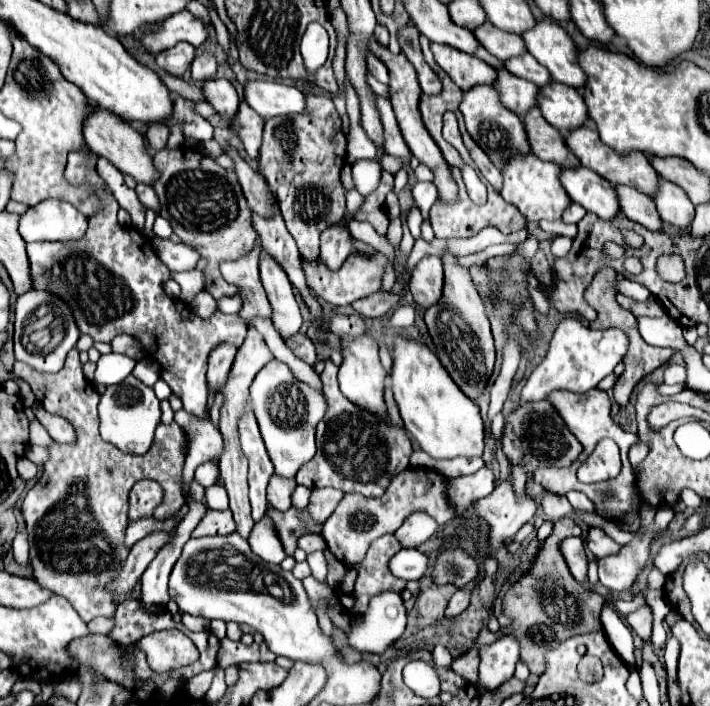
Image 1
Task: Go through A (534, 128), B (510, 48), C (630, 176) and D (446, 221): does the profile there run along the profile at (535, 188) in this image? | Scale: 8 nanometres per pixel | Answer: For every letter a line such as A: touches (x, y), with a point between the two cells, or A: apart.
A: touches (545, 160)
B: apart
C: apart
D: touches (514, 205)

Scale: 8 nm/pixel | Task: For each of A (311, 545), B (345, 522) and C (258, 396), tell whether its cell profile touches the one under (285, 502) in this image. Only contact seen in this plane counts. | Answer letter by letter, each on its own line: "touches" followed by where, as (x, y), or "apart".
A: apart
B: apart
C: touches (284, 476)

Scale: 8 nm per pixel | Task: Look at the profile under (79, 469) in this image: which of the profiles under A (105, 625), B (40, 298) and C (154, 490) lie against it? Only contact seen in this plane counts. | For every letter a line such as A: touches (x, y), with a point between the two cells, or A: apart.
A: touches (99, 616)
B: touches (45, 372)
C: touches (134, 485)

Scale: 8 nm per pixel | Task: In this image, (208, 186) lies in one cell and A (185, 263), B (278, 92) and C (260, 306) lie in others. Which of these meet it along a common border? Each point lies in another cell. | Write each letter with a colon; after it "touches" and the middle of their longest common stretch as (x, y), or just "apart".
A: touches (192, 246)
B: apart
C: touches (233, 259)

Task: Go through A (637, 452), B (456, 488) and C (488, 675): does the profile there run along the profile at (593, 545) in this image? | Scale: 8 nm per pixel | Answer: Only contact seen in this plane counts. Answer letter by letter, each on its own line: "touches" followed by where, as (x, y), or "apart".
A: apart
B: apart
C: apart

